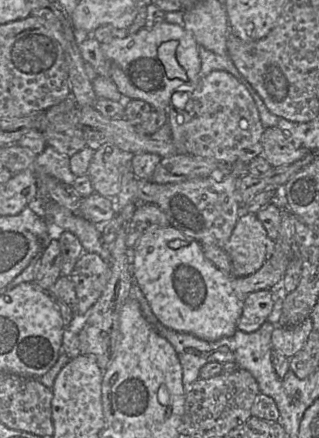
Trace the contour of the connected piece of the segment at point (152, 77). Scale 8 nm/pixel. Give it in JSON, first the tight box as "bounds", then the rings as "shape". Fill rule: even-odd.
{"bounds":[100,21,201,110],"shape":[[[161,21],[153,27],[144,26],[134,34],[124,38],[113,37],[100,44],[102,53],[108,64],[109,78],[114,82],[118,91],[132,99],[140,99],[149,103],[153,110],[166,110],[172,94],[176,91],[191,91],[201,78],[201,60],[199,46],[183,26]],[[170,40],[178,41],[176,59],[187,74],[186,79],[169,78],[158,55],[159,46]]]}

